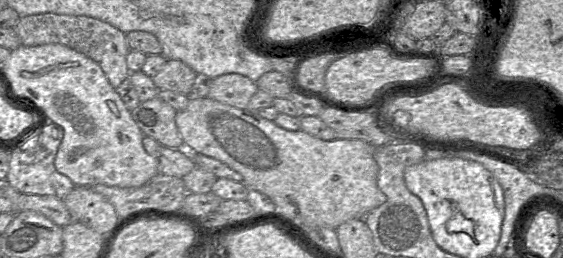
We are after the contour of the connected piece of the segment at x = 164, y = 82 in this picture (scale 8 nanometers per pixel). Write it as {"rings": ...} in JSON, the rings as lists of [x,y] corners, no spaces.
{"rings":[[[168,60],[164,68],[151,77],[159,90],[191,96],[197,73],[181,60]]]}

